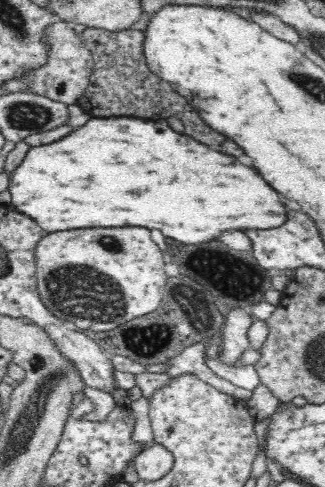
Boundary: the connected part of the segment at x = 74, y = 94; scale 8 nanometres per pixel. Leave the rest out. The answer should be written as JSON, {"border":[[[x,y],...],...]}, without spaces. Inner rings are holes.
{"border":[[[57,20],[46,31],[46,42],[50,44],[49,62],[37,71],[30,71],[31,74],[28,73],[23,81],[39,95],[57,102],[75,104],[87,92],[92,81],[95,66],[93,54],[86,48],[73,25],[65,21]]]}

